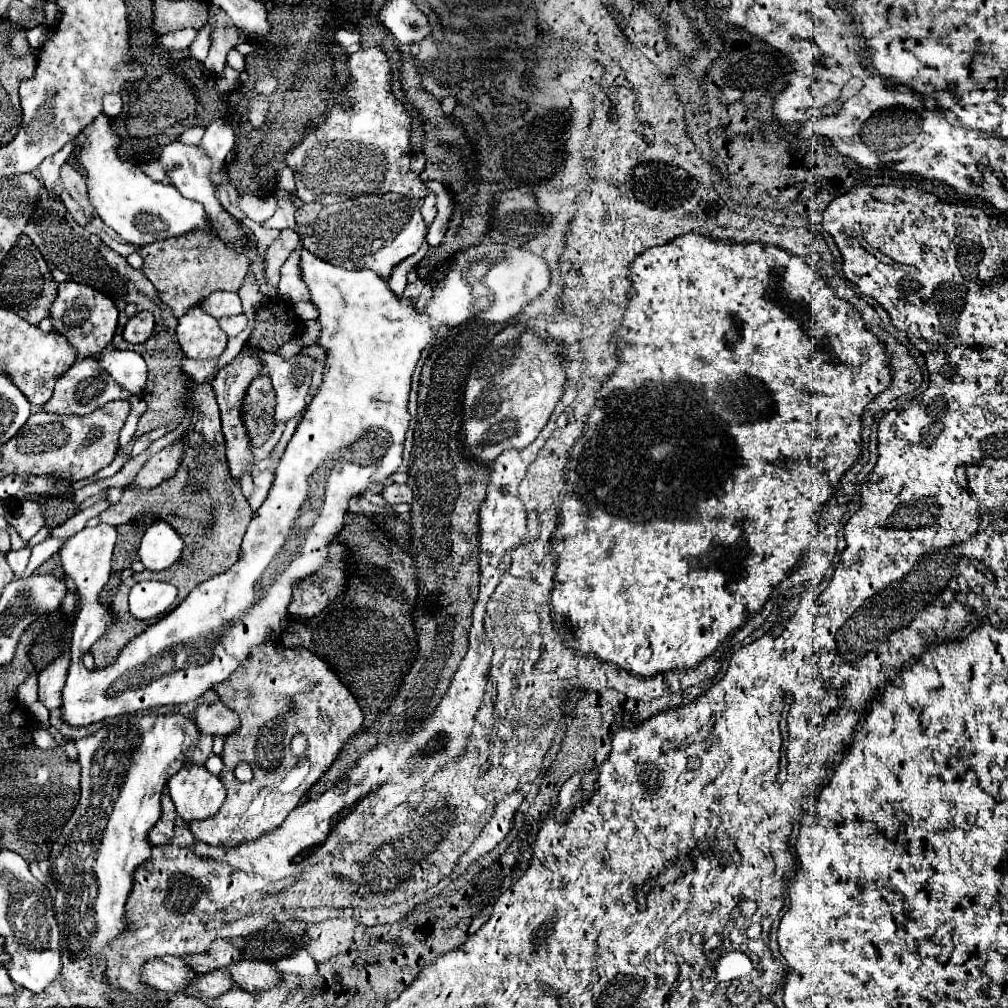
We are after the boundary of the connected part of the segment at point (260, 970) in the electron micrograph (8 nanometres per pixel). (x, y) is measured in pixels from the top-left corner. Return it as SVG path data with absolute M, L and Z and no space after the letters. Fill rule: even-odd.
M239 961L233 963L227 973L231 975L231 979L235 979L235 987L249 991L249 993L259 993L259 991L267 991L269 987L273 987L279 981L279 971L263 961Z

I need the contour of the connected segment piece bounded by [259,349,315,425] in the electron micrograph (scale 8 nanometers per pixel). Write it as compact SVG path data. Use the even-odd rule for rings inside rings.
M259 349L259 359L269 367L269 377L275 389L275 425L287 423L297 417L305 407L305 397L311 385L313 357L291 357L281 359L277 353L267 353Z

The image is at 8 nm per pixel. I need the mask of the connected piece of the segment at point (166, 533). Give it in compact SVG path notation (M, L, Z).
M159 519L145 531L139 547L139 557L145 569L163 571L179 561L183 547L185 543L181 535L167 521Z

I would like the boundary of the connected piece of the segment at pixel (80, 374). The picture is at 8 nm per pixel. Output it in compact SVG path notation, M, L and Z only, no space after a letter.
M97 355L89 357L89 359L79 359L77 363L73 363L67 371L67 375L59 377L59 383L55 383L53 395L51 399L41 407L41 411L45 413L57 413L57 415L89 415L95 409L103 407L109 401L115 399L129 399L131 395L125 393L107 373L99 373L97 369Z

